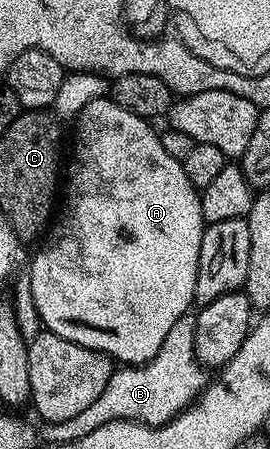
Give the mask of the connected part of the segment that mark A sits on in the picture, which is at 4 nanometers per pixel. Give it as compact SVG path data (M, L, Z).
M102 97L90 101L87 106L80 111L80 114L76 116L75 123L77 123L77 144L73 147L73 159L77 164L73 167L73 172L68 172L67 179L70 179L69 183L69 196L66 197L65 203L65 216L61 219L61 224L57 228L54 226L53 240L38 253L33 259L33 264L29 267L29 283L27 283L27 290L31 293L33 298L33 304L37 310L37 318L43 324L44 330L55 333L59 337L63 337L67 341L71 341L75 345L83 345L87 349L92 351L100 351L102 355L108 357L110 360L118 361L125 365L144 365L149 362L150 359L154 359L159 353L159 349L167 341L167 333L171 333L171 325L175 325L175 321L179 321L179 317L190 314L191 308L195 303L195 281L197 280L197 270L199 269L199 245L201 244L201 238L206 229L206 221L201 215L201 196L198 188L191 185L191 181L187 181L187 173L183 173L183 165L179 159L171 157L171 153L167 153L167 149L163 149L161 144L160 134L155 130L153 132L154 124L148 119L144 119L142 115L136 115L134 111L129 111L121 102L118 102L112 97Z

